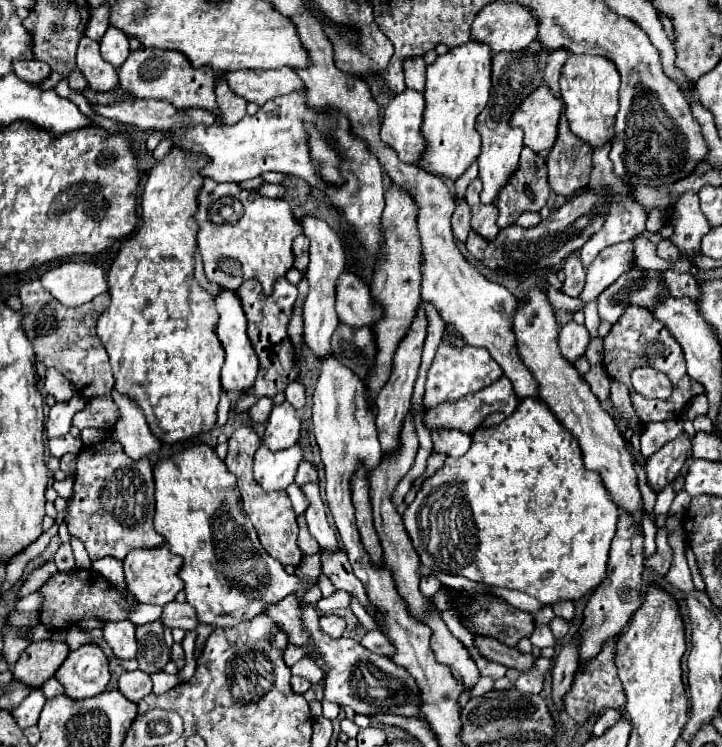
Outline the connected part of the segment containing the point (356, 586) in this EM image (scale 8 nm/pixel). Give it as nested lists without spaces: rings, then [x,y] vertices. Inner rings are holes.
[[[321,549],[321,571],[331,579],[331,583],[337,589],[345,589],[347,593],[355,595],[363,607],[367,607],[367,595],[363,593],[363,585],[353,575],[349,559],[341,549],[335,549],[335,551]]]

